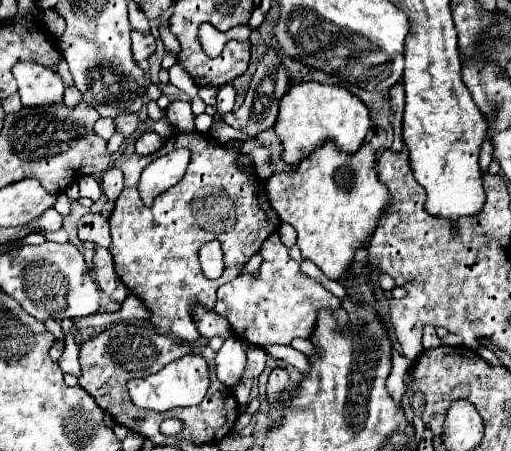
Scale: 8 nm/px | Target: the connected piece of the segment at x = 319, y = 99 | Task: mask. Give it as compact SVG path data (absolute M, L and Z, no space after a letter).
M319 82L293 84L281 98L275 132L283 146L283 162L297 164L309 156L317 146L331 140L347 154L355 154L371 128L367 106L341 86Z

